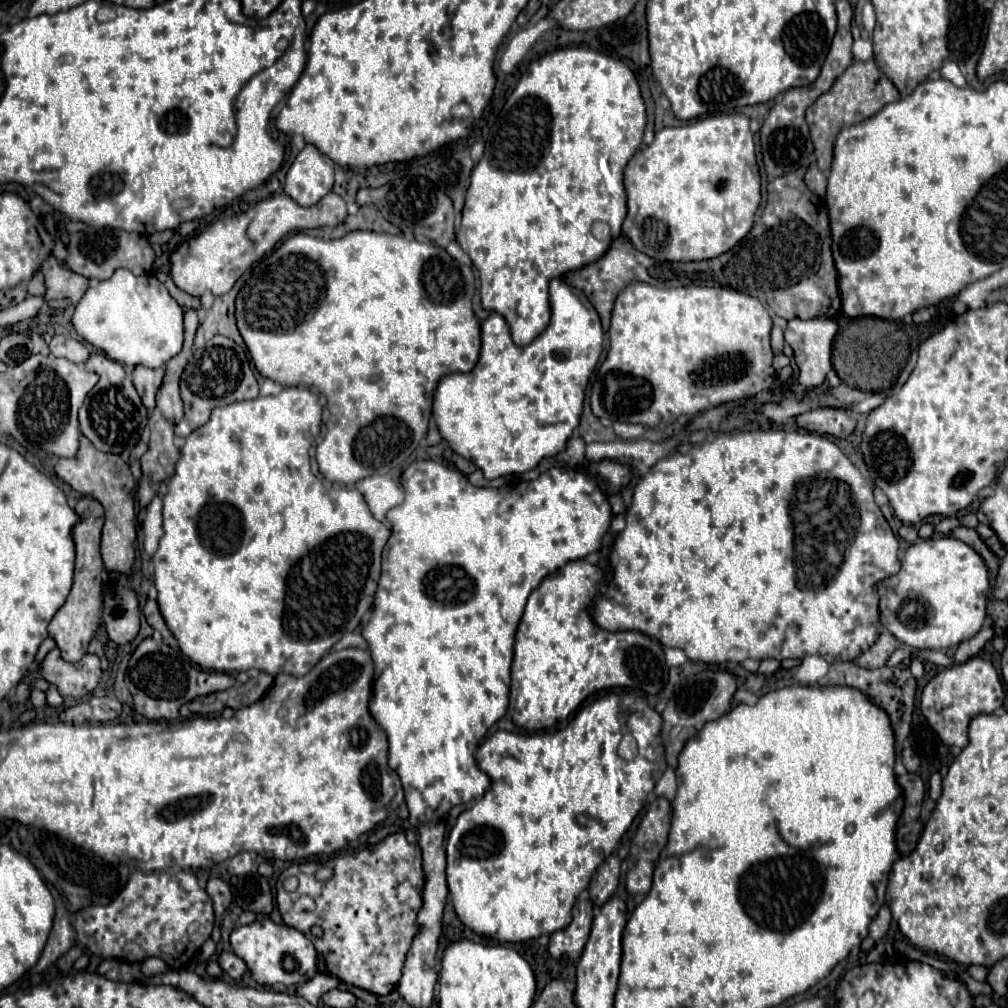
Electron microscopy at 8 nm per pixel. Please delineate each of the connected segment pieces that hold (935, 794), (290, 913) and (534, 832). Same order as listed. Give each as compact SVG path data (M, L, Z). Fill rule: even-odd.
M936 772L934 773L928 783L928 794L934 800L940 797L942 791L942 777L941 775Z
M404 833L388 835L372 849L362 849L352 855L332 859L334 877L326 883L314 879L316 865L292 865L276 885L278 909L288 927L302 931L316 947L318 971L336 975L340 981L366 989L376 995L388 995L396 989L404 957L416 933L416 913L422 905L422 851L408 843ZM296 875L298 889L286 891L284 879ZM300 895L310 895L316 901L314 911L296 911L294 901ZM320 925L324 935L312 937L310 927Z
M616 689L610 691L602 697L598 697L594 703L584 705L570 725L558 733L510 733L510 731L496 731L490 735L476 751L476 763L482 771L490 775L492 787L470 809L460 813L456 825L448 833L448 845L446 845L446 881L450 889L450 897L454 903L454 911L458 919L472 929L474 933L500 941L500 943L518 943L518 941L528 941L528 939L538 939L540 935L550 935L558 929L564 929L572 921L572 905L576 897L588 887L592 873L596 867L614 851L616 843L620 837L626 833L626 829L632 825L634 817L642 809L646 797L652 793L656 781L662 777L666 771L666 759L664 759L664 745L660 739L660 727L662 727L662 717L646 703L642 693L630 691L630 689ZM624 729L632 733L632 737L638 741L638 755L632 761L624 761L616 755L618 743L624 735Z

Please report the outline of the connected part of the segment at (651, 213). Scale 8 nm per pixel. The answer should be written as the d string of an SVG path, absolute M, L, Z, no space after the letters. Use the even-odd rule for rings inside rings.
M732 113L732 115L718 115L718 117L704 117L698 119L696 123L690 125L682 125L682 127L664 127L662 131L656 133L654 141L638 151L626 165L624 169L624 185L626 185L626 193L628 193L628 215L626 221L622 225L622 233L628 237L630 233L630 241L632 245L658 259L658 261L704 261L704 259L714 259L718 255L722 255L724 251L730 251L738 241L742 241L748 231L752 229L754 223L754 215L760 207L762 195L760 195L760 169L758 169L758 161L756 161L756 147L754 147L754 137L750 131L750 119L742 113Z

